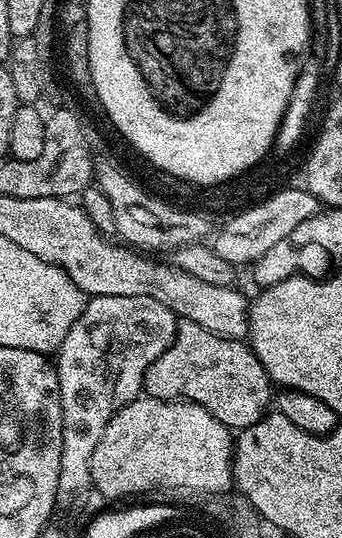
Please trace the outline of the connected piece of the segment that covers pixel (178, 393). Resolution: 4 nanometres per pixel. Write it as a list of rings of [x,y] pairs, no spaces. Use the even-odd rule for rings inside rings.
[[[180,320],[176,323],[174,340],[168,345],[166,352],[162,352],[162,356],[158,356],[154,364],[150,364],[144,377],[143,393],[147,397],[161,398],[167,402],[183,400],[198,404],[206,408],[206,412],[210,412],[210,416],[214,416],[223,426],[239,432],[264,417],[274,398],[274,383],[247,341],[223,338],[214,332],[208,332],[206,328],[202,328],[202,324]]]

